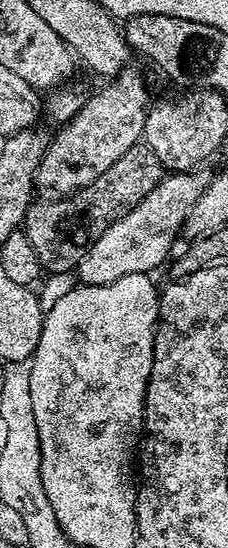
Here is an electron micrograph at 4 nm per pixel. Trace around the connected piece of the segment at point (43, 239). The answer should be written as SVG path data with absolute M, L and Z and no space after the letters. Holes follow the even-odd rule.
M135 147L124 151L100 179L88 183L79 193L70 197L46 199L38 205L31 204L26 210L24 232L28 243L36 251L36 259L42 265L47 274L70 273L72 259L77 259L89 249L91 243L112 223L116 223L132 207L152 191L160 180L160 169L149 149ZM71 257L71 261L70 261Z

